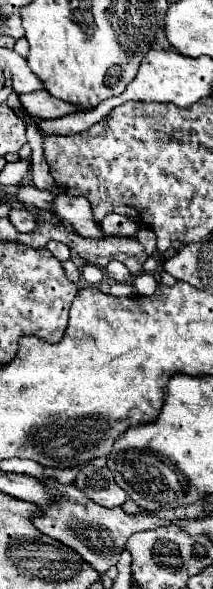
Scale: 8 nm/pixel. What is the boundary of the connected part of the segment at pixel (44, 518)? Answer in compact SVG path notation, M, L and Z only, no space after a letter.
M49 482L49 486L55 486L55 490L57 490L57 506L45 508L39 518L33 518L37 530L41 530L43 534L77 550L85 558L85 562L89 562L97 572L105 572L107 568L117 564L119 552L125 548L125 542L131 534L167 524L167 522L151 516L149 512L139 512L135 516L129 516L119 506L103 508L103 506L95 504L91 498L87 498L75 484L61 486L57 482Z

